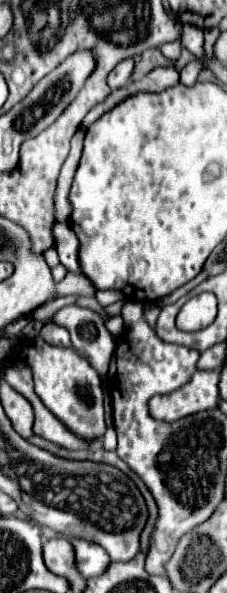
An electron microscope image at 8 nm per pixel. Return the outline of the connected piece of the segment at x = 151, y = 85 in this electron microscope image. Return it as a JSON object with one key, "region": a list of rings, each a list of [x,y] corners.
{"region":[[[157,67],[157,69],[153,69],[149,75],[145,75],[141,81],[133,81],[133,83],[129,83],[129,85],[125,85],[125,87],[113,91],[103,103],[95,105],[95,107],[87,113],[87,117],[83,119],[81,127],[91,125],[91,123],[97,121],[103,113],[111,111],[115,105],[119,105],[123,99],[127,99],[127,97],[131,97],[131,95],[135,95],[135,93],[141,93],[141,91],[159,93],[159,91],[163,91],[163,89],[167,89],[167,87],[173,87],[173,85],[179,85],[179,71],[177,71],[175,67]]]}

